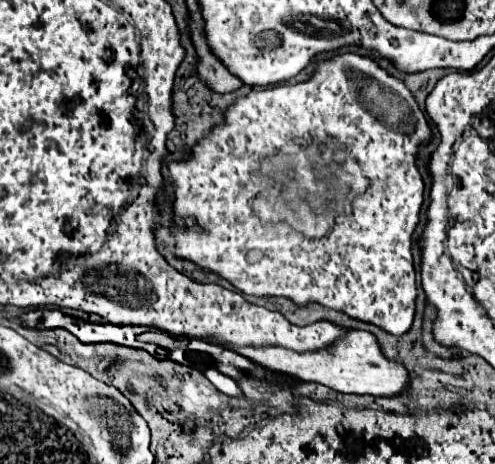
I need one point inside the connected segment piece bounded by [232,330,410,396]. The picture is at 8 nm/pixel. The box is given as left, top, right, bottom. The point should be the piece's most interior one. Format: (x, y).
(357, 364)

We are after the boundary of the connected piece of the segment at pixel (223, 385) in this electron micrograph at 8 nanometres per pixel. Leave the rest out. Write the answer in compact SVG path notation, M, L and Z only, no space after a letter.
M208 368L208 370L204 370L204 374L208 376L208 380L210 380L222 394L226 394L226 396L236 396L236 398L244 398L242 388L240 388L238 382L232 380L230 376L218 372L216 368Z

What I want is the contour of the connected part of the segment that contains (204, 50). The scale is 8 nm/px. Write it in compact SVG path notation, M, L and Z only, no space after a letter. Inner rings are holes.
M196 36L194 46L200 54L200 78L204 78L204 82L208 82L208 88L218 90L218 92L236 92L238 88L244 86L244 82L234 76L222 62L220 58L216 58L216 54L212 54L206 36Z

